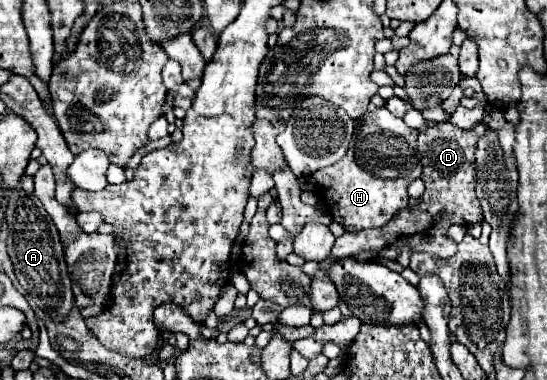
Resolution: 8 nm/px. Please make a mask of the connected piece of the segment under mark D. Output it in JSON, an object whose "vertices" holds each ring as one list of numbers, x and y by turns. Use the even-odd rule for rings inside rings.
{"vertices":[[441,122,429,126,419,134,417,150,423,164,421,180,425,182,425,192,419,196,413,208,397,212,389,226,375,230,343,232,331,250,333,258,345,258,349,254,373,252,375,258,397,260,403,246,409,246,411,252,427,252,435,258,451,258,457,252,457,244,447,238,447,228,453,224,473,224,481,222,481,202,475,196,475,148,481,130,459,130,451,122]]}

